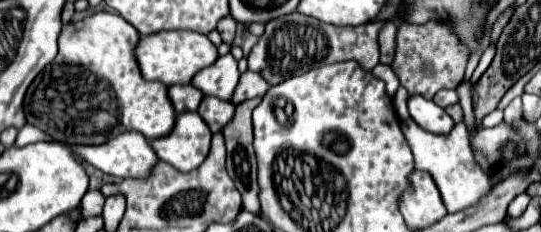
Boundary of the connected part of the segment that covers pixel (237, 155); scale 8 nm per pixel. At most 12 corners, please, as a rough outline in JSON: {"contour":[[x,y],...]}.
{"contour":[[247,99],[223,127],[227,171],[243,209],[259,211],[257,161]]}

